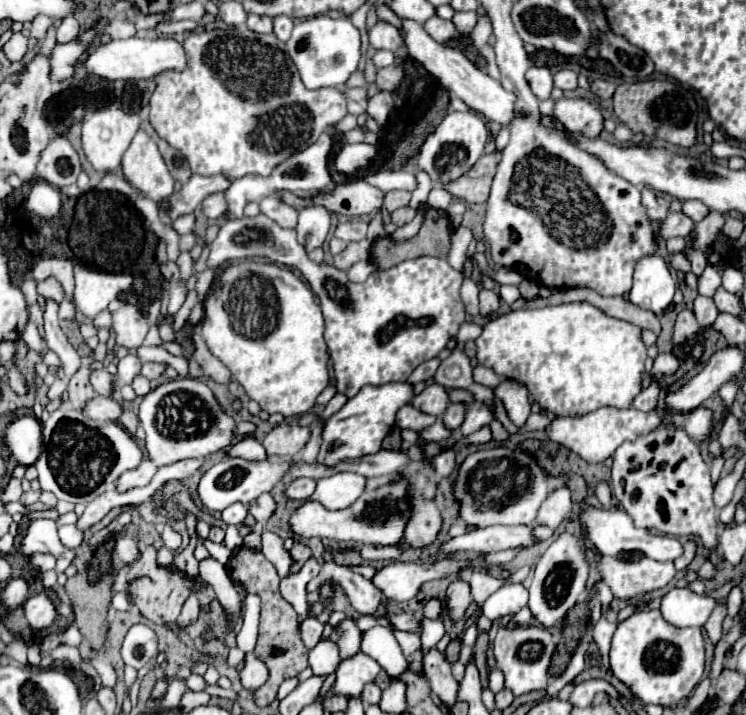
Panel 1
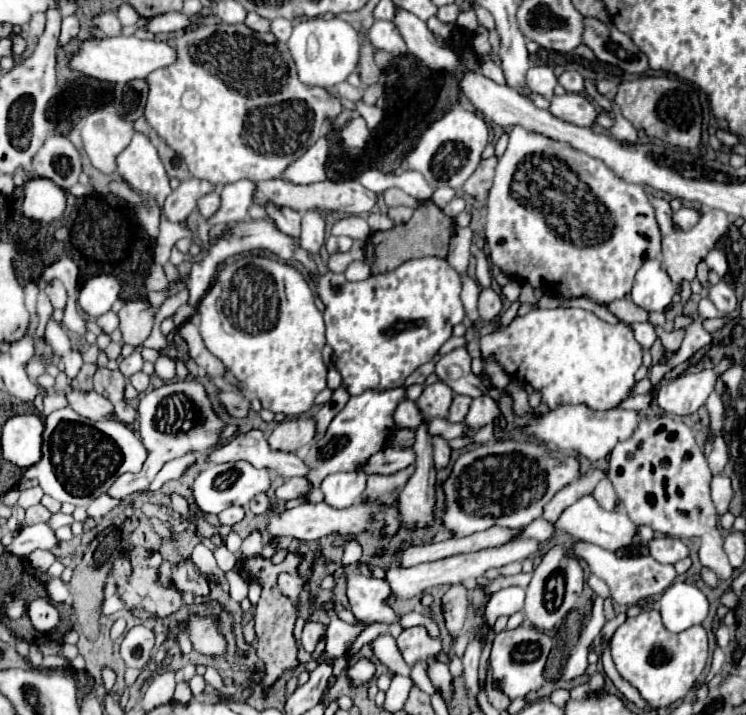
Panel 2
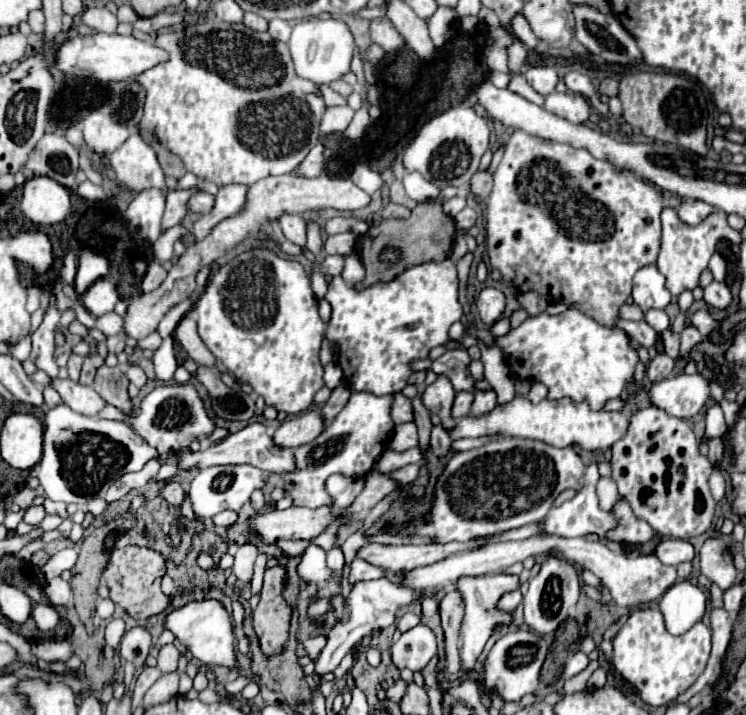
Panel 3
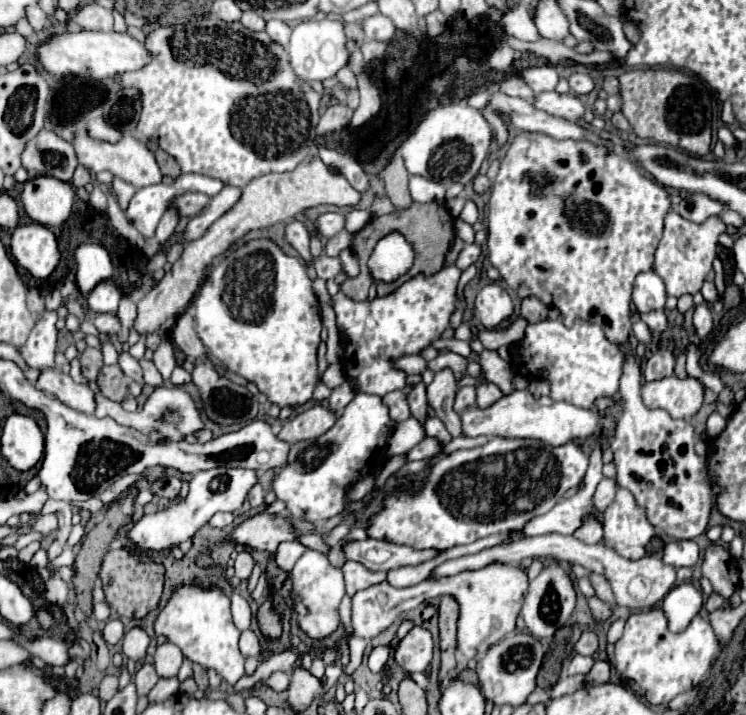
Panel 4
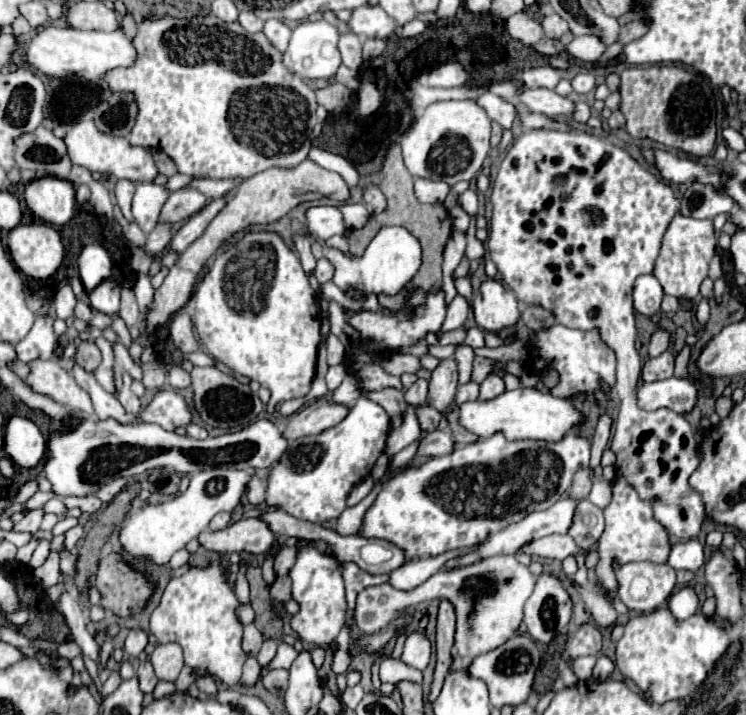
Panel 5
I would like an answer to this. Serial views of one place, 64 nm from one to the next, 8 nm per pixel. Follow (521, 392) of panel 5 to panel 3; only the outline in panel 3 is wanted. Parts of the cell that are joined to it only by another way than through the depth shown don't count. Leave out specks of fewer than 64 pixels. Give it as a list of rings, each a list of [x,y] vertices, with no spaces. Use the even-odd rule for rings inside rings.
[[[516,396],[508,404],[498,404],[486,416],[464,416],[458,420],[454,428],[454,438],[476,438],[476,436],[520,436],[542,440],[556,448],[566,448],[578,444],[584,450],[606,450],[616,440],[620,440],[626,432],[628,416],[624,412],[594,412],[588,404],[576,404],[572,400],[548,400],[544,398],[540,404],[532,404],[526,396]]]

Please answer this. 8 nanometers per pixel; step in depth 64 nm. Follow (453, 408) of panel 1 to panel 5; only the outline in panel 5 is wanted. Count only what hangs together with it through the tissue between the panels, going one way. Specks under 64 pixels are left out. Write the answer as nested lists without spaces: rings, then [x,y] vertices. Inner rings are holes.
[[[470,380],[468,384],[464,386],[458,386],[458,392],[456,392],[456,404],[462,404],[466,400],[476,400],[478,398],[478,382]]]

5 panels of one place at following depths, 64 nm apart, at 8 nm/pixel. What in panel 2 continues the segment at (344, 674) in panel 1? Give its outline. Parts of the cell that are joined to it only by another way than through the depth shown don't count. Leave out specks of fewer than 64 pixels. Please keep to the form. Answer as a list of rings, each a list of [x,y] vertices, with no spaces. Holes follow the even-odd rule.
[[[362,658],[362,660],[358,660],[356,664],[352,664],[350,668],[348,668],[348,676],[350,676],[350,684],[352,686],[360,686],[362,682],[366,682],[366,680],[370,680],[372,676],[374,676],[374,664],[370,662],[370,660],[366,660],[366,658]]]

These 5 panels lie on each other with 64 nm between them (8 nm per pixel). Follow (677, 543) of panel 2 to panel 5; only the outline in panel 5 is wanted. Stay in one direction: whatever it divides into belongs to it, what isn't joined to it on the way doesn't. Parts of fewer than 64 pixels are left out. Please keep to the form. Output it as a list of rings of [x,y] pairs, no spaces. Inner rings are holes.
[[[688,540],[688,542],[678,542],[672,546],[668,564],[674,570],[690,570],[696,572],[700,566],[704,566],[704,548],[698,540]]]

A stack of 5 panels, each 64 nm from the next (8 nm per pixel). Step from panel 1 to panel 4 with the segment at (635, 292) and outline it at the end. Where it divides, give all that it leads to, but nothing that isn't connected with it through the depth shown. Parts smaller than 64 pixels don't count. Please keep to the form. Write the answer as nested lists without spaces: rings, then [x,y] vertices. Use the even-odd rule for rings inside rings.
[[[654,270],[642,272],[642,274],[636,276],[632,302],[634,302],[634,306],[638,308],[640,314],[648,314],[652,310],[664,308],[664,302],[666,302],[664,282]]]

